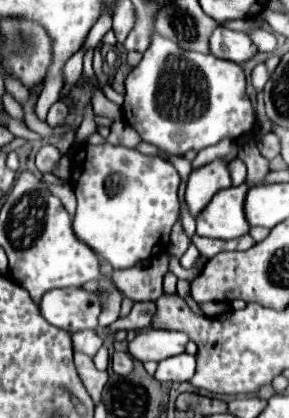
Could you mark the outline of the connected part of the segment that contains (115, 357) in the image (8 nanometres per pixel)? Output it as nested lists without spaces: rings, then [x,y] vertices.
[[[113,353],[111,355],[111,369],[117,375],[129,375],[129,371],[133,369],[133,359],[129,353]]]

